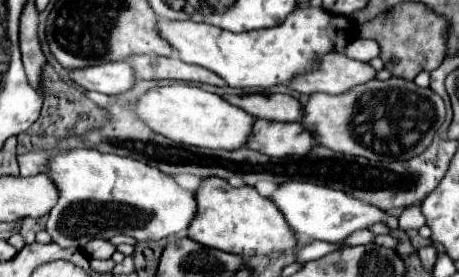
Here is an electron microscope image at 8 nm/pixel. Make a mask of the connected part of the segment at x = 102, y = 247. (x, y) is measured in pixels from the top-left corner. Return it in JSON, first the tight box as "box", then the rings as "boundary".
{"box":[83,240,115,258],"boundary":[[[91,240],[83,250],[89,258],[111,258],[115,246],[111,246],[107,240]]]}

